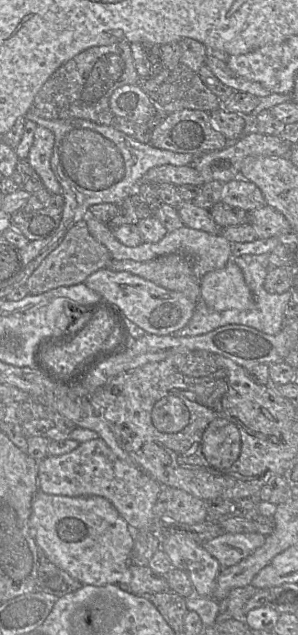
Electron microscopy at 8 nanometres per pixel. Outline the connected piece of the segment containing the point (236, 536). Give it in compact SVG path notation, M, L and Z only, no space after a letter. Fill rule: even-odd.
M257 532L229 533L200 543L220 564L222 568L235 565L254 550L261 547L266 536Z

